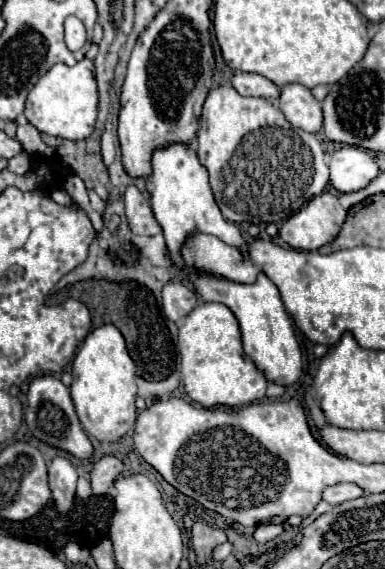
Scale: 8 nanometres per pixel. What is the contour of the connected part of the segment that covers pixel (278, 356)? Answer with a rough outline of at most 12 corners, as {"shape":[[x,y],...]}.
{"shape":[[183,274],[205,300],[225,304],[243,350],[267,382],[303,372],[279,290],[265,274],[235,284]]}

